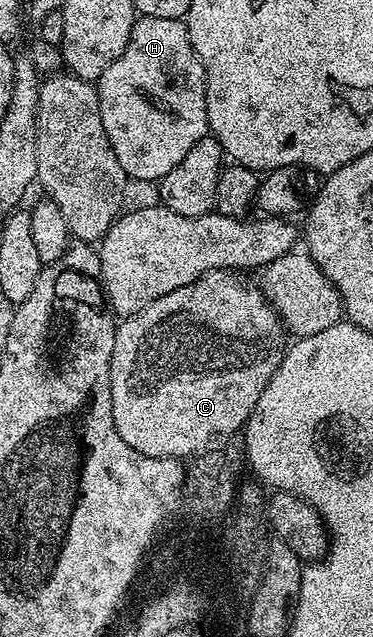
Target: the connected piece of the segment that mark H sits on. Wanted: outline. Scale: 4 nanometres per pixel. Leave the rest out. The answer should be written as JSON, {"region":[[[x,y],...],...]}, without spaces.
{"region":[[[150,16],[134,19],[131,38],[127,42],[123,54],[119,54],[119,58],[115,58],[115,62],[111,62],[111,66],[107,66],[107,70],[103,70],[103,74],[95,81],[95,87],[99,98],[99,114],[103,118],[103,130],[107,130],[111,150],[115,150],[115,158],[119,158],[119,166],[123,166],[125,175],[130,181],[153,180],[153,182],[160,182],[167,174],[171,174],[171,170],[175,170],[175,166],[179,166],[179,162],[183,162],[187,150],[191,150],[191,146],[195,146],[195,142],[210,135],[207,98],[205,97],[205,71],[191,46],[191,38],[184,19],[151,18]]]}

